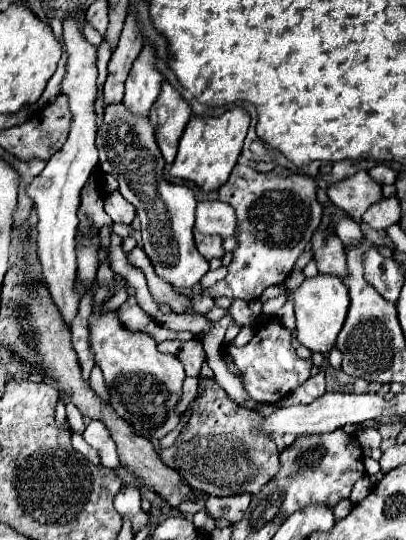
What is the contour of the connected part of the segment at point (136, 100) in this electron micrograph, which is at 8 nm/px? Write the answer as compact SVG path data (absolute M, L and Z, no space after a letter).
M147 44L135 58L125 82L125 106L131 112L147 116L161 88L161 72L155 68L155 46Z

